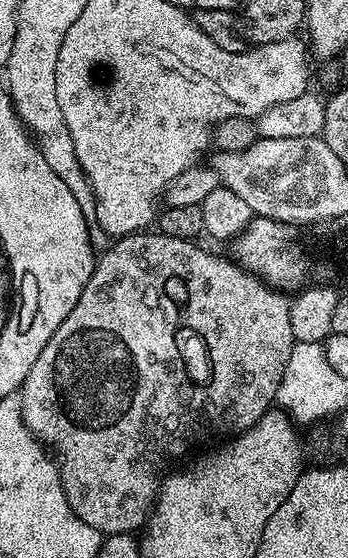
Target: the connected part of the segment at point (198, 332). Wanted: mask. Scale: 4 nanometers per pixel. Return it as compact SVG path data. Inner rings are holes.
M152 233L119 236L113 242L116 244L105 255L99 256L90 281L82 289L82 297L78 297L78 305L70 309L66 321L58 325L58 333L54 333L46 349L38 353L38 361L34 361L30 373L26 373L26 381L18 392L22 401L22 417L30 433L44 444L60 470L60 480L66 501L70 501L70 509L104 537L136 533L147 524L171 459L182 458L191 447L196 447L199 443L241 435L268 412L277 402L280 382L286 373L292 346L296 344L294 329L290 329L290 299L285 292L268 286L264 280L245 271L231 258L211 255L206 248L199 247L199 242L159 233L148 234ZM183 339L197 339L204 346L204 355L208 358L208 380L205 383L195 383L188 376L188 367L180 352L180 342Z

